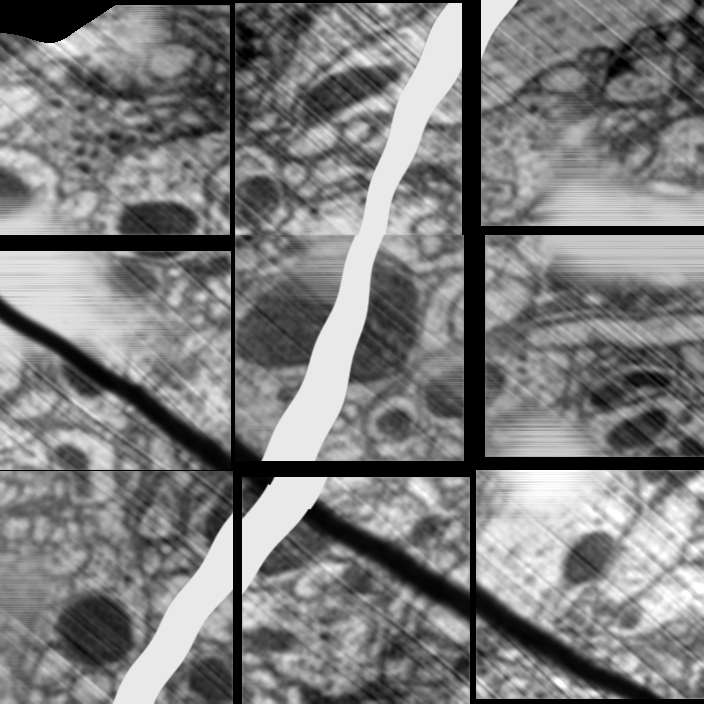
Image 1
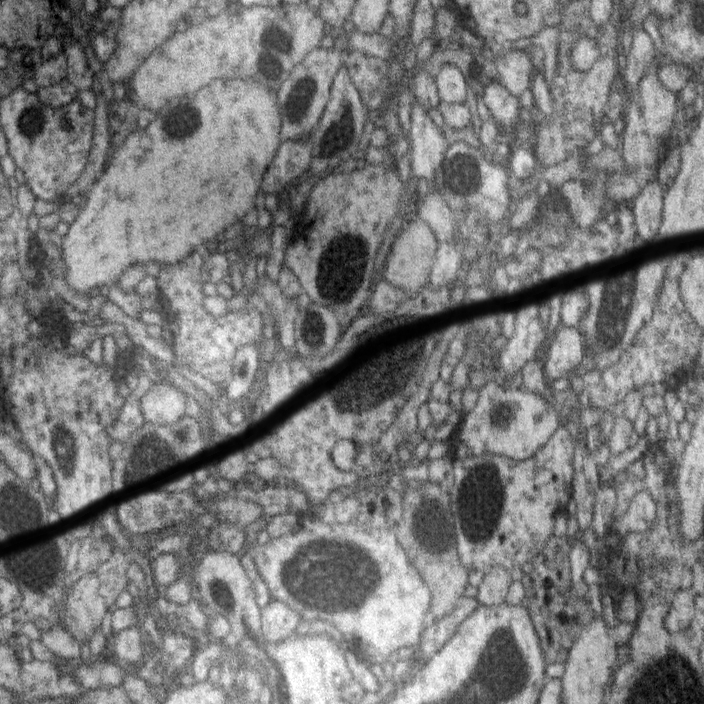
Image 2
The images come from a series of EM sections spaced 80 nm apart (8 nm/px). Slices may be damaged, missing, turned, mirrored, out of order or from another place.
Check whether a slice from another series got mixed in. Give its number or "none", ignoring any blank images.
none

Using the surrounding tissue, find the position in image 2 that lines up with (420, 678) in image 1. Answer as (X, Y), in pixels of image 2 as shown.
(20, 308)

